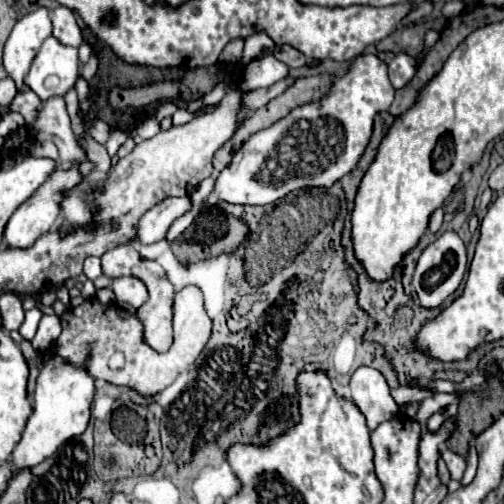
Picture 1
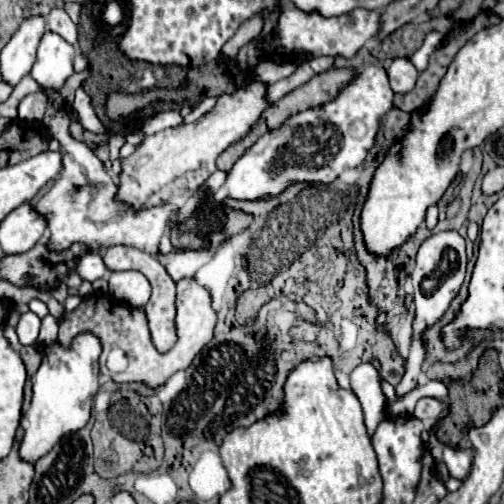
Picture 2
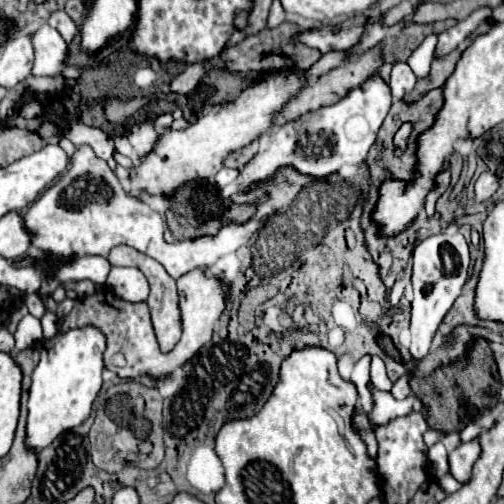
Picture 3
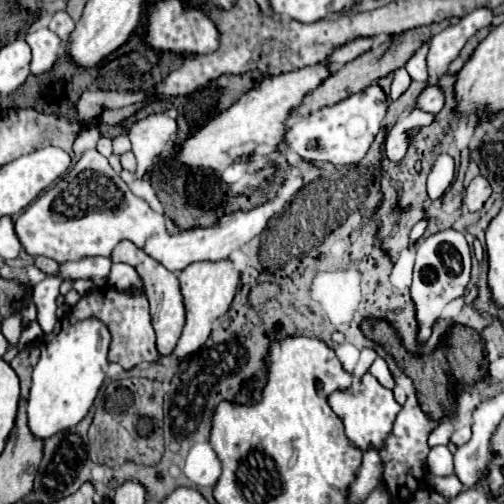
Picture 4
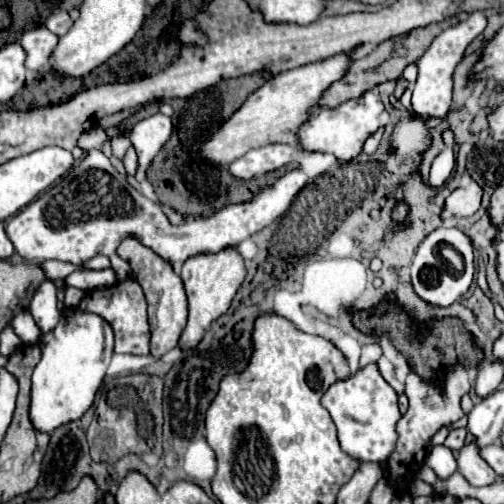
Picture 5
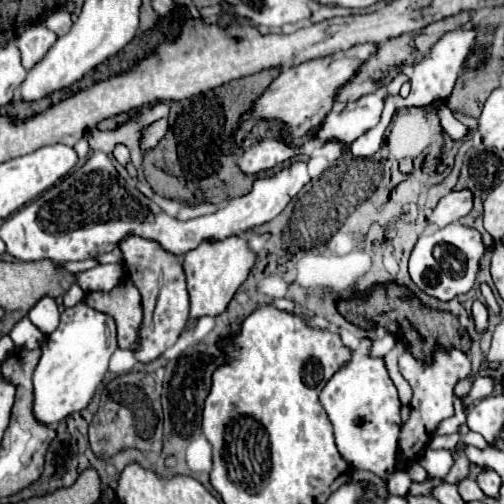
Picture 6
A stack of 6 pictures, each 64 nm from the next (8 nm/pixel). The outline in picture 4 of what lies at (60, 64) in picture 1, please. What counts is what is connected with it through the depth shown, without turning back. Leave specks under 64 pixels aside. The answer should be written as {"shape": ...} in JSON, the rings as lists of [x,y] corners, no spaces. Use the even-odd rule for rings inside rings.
{"shape":[[[40,28],[28,34],[26,42],[32,48],[32,64],[30,64],[32,74],[34,76],[48,74],[54,68],[58,54],[64,48],[64,42],[60,40],[60,36],[56,36],[56,32],[52,32],[50,28]]]}

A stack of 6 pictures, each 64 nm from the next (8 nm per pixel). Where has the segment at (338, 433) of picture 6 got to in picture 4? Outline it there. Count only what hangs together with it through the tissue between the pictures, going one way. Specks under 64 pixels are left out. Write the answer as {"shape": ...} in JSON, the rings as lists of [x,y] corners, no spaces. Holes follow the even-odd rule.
{"shape":[[[370,372],[362,378],[358,388],[352,388],[346,392],[334,392],[328,398],[328,404],[342,418],[344,428],[346,428],[346,436],[350,438],[350,442],[362,450],[366,450],[370,444],[374,444],[376,450],[380,450],[384,438],[392,430],[396,414],[402,410],[402,406],[394,400],[392,390],[386,390],[384,386],[380,386]]]}

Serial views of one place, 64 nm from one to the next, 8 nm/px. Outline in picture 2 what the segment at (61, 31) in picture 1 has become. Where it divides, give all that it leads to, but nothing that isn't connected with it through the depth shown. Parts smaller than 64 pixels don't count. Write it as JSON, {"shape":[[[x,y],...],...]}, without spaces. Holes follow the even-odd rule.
{"shape":[[[54,8],[50,14],[48,14],[48,28],[52,32],[56,32],[58,36],[62,36],[68,44],[72,46],[78,46],[78,28],[76,24],[70,20],[70,16],[66,14],[64,8]]]}

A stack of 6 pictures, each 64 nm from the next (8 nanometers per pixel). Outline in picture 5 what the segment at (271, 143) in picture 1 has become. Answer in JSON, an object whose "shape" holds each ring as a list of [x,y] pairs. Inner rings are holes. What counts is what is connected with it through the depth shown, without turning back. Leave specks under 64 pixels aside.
{"shape":[[[378,90],[364,92],[362,98],[348,100],[336,108],[318,108],[308,114],[308,120],[298,128],[298,144],[306,152],[332,154],[340,162],[350,162],[362,154],[364,142],[380,128],[382,124],[382,100]]]}

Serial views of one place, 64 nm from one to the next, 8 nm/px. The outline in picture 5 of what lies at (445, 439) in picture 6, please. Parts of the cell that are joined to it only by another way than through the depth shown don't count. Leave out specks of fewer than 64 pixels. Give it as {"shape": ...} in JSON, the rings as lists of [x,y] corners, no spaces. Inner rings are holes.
{"shape":[[[456,428],[456,430],[452,430],[450,434],[448,434],[448,438],[446,438],[446,446],[448,448],[462,448],[464,446],[464,440],[466,440],[466,434],[468,434],[468,430],[466,428]]]}

